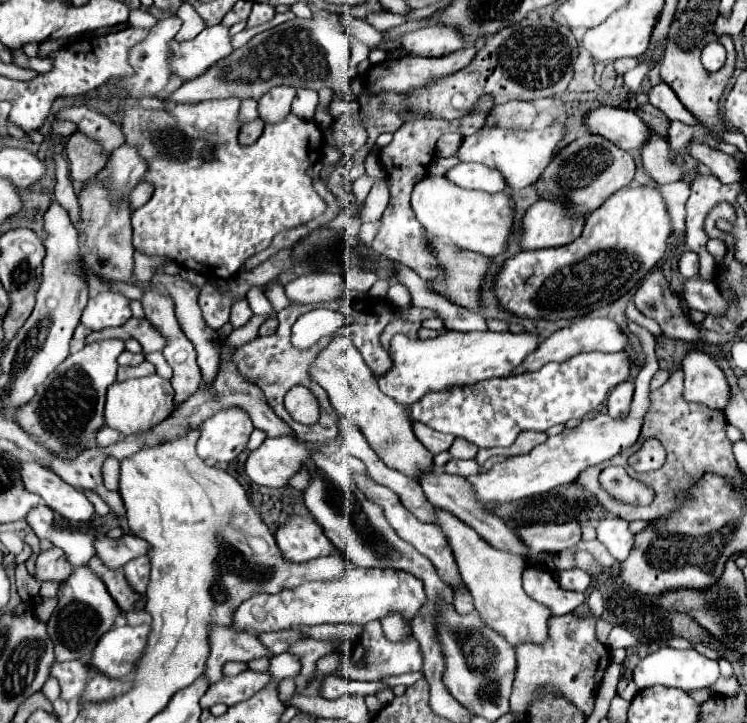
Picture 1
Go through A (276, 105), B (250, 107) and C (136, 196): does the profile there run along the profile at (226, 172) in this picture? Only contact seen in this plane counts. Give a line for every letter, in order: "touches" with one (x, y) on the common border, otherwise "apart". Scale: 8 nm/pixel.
A: touches (278, 122)
B: touches (238, 113)
C: touches (150, 195)

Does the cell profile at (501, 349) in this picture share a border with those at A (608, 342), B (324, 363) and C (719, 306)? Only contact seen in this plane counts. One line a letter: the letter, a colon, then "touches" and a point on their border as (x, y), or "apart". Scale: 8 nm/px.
A: touches (526, 357)
B: touches (389, 396)
C: apart

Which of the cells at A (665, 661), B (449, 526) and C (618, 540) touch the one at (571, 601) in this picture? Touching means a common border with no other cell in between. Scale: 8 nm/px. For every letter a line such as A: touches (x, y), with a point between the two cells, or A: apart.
A: apart
B: touches (530, 595)
C: apart

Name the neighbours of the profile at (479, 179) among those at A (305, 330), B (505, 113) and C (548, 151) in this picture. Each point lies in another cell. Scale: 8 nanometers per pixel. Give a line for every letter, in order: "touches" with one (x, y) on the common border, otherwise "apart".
A: apart
B: apart
C: touches (492, 168)

